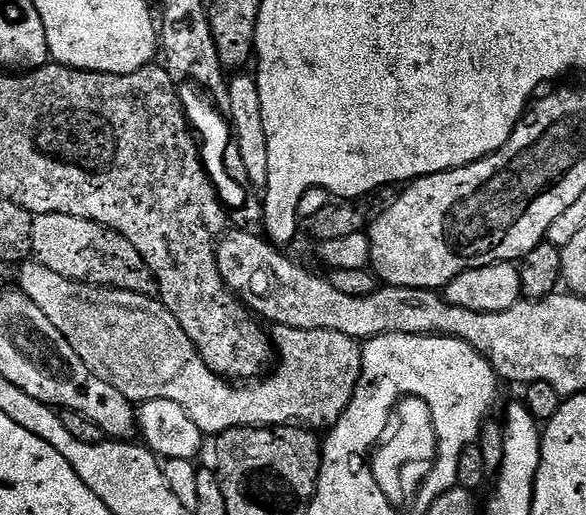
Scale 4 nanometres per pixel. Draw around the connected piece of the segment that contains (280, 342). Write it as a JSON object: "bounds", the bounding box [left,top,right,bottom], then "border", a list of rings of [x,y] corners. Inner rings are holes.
{"bounds":[16,260,363,436],"border":[[[36,260],[20,263],[16,285],[21,293],[26,294],[55,324],[65,342],[71,344],[73,357],[78,358],[99,380],[107,380],[111,388],[119,388],[123,396],[134,404],[150,402],[156,398],[175,400],[189,415],[195,424],[199,424],[202,435],[216,436],[231,428],[255,428],[263,430],[274,426],[300,424],[306,428],[332,428],[343,416],[343,412],[351,404],[361,379],[363,360],[361,359],[362,343],[351,336],[343,336],[343,332],[330,330],[304,330],[303,328],[287,328],[274,325],[271,330],[271,341],[276,353],[281,358],[281,367],[277,371],[266,373],[260,380],[249,380],[236,390],[236,385],[221,378],[199,356],[195,344],[183,332],[179,320],[156,297],[147,294],[136,294],[130,290],[115,290],[111,286],[95,286],[87,282],[76,282],[67,276],[59,276],[59,272],[51,272],[51,268]]]}

